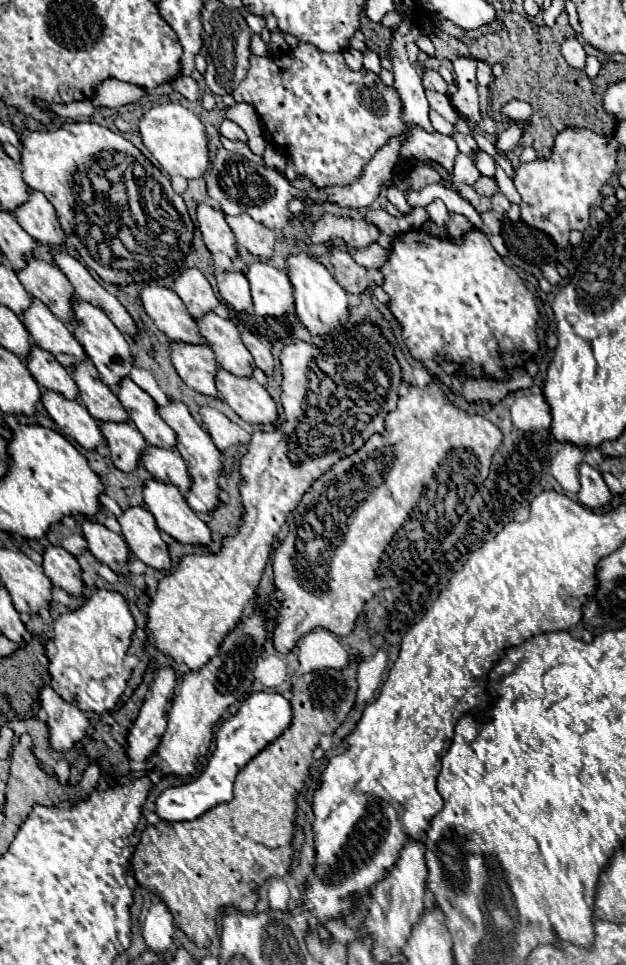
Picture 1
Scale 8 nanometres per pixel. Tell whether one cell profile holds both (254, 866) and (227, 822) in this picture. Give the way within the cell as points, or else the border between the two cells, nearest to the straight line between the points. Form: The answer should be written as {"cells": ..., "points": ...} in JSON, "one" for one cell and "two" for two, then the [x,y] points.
{"cells":"one","points":[[229,857]]}

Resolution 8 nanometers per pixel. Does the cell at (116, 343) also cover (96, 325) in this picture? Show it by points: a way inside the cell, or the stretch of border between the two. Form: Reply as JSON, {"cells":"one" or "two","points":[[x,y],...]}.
{"cells":"one","points":[[110,329]]}

